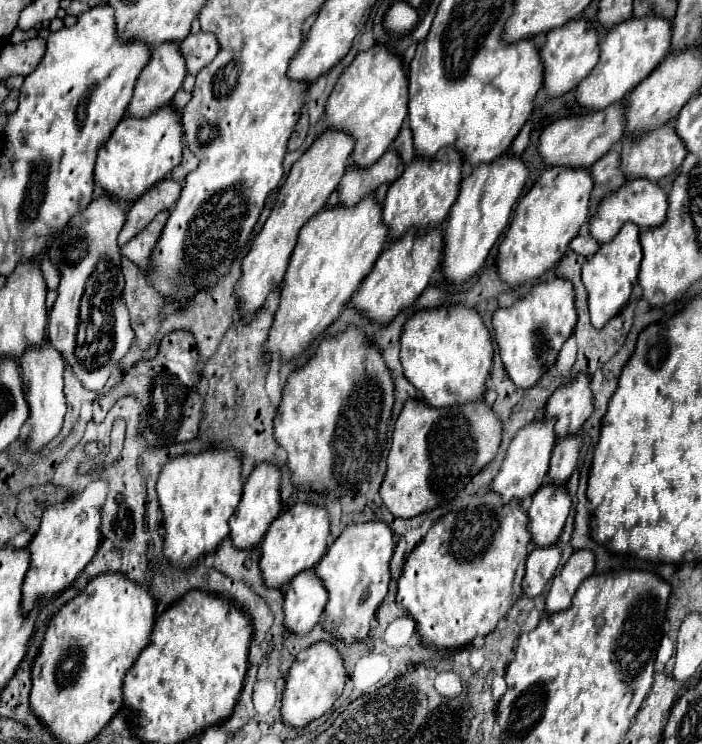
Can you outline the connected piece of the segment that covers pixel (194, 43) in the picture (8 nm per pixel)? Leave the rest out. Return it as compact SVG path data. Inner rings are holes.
M208 32L190 34L186 40L180 42L180 52L186 60L188 74L196 76L204 66L208 66L214 60L218 52L218 40L214 38L214 34Z

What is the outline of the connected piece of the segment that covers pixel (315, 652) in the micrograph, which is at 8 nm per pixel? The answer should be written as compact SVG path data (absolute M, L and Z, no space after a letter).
M318 642L312 644L306 650L300 650L296 660L292 662L282 694L282 720L284 724L292 728L304 728L312 720L320 718L324 712L328 712L338 696L342 694L346 680L346 672L342 666L340 652L330 642Z

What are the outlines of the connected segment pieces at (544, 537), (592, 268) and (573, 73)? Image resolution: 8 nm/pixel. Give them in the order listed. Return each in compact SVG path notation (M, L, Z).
M542 486L528 508L528 528L532 542L548 548L558 542L564 522L570 512L570 496L564 486Z
M634 224L622 226L622 230L616 234L614 240L608 244L602 244L598 254L594 254L590 260L582 266L582 282L588 292L588 306L590 306L590 318L592 326L600 330L612 316L616 316L628 302L632 288L638 280L640 260L642 260L642 246L640 246L640 228Z
M570 20L566 26L554 28L546 34L544 46L540 46L540 58L544 66L544 90L548 98L558 98L574 90L598 62L598 34L586 20Z

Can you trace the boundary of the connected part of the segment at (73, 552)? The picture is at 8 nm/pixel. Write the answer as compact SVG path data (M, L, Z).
M96 480L82 494L68 498L62 504L50 506L44 516L40 530L32 538L30 550L30 570L26 572L22 586L22 610L30 612L40 602L66 590L76 576L86 568L86 564L96 554L102 540L100 534L100 508L108 494L108 482Z

